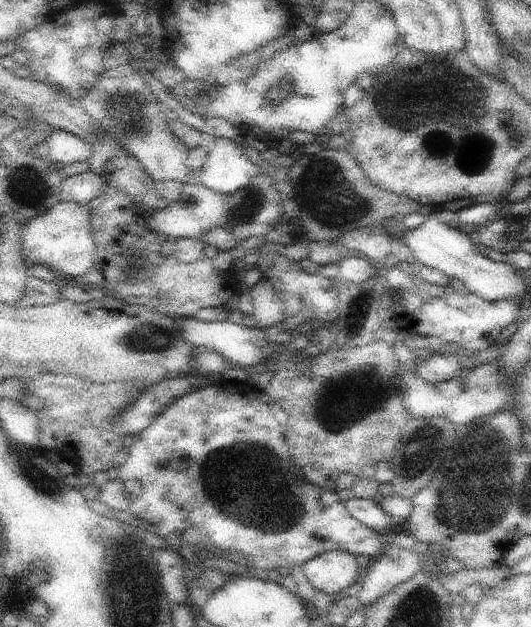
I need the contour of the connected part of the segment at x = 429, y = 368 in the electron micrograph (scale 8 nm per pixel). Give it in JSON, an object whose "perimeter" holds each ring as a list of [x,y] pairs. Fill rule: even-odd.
{"perimeter":[[[433,353],[426,359],[418,361],[414,366],[419,377],[431,383],[439,383],[459,376],[463,367],[460,361],[460,353]]]}

